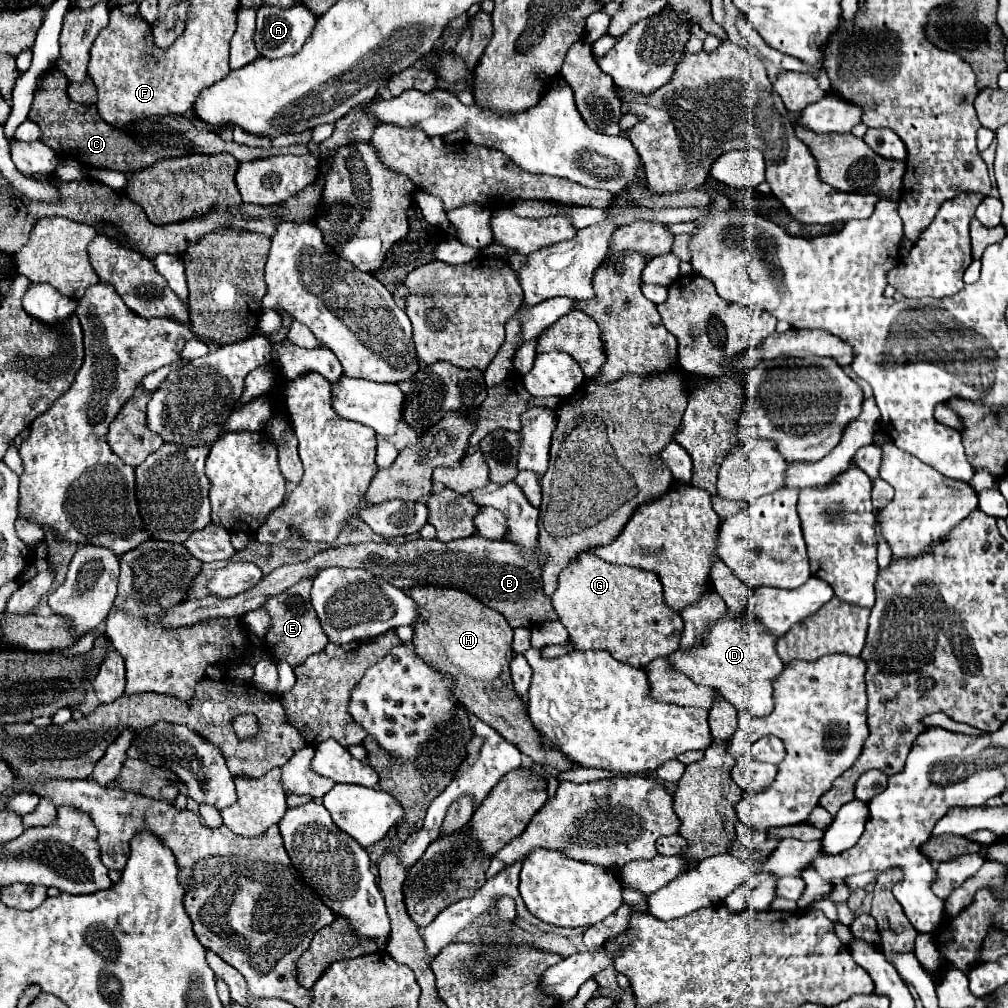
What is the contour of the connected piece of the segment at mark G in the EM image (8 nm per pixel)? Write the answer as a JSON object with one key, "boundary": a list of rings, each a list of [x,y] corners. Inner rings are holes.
{"boundary":[[[582,552],[558,574],[552,608],[570,634],[574,650],[606,650],[618,662],[646,668],[654,658],[678,650],[684,622],[664,604],[662,584],[654,572],[612,566],[594,554]]]}

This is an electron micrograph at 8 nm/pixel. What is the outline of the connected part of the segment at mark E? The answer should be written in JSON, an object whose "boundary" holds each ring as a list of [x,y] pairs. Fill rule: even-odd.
{"boundary":[[[302,580],[302,582],[294,584],[292,588],[288,588],[286,592],[282,592],[278,596],[272,596],[264,604],[268,614],[272,616],[272,626],[270,626],[270,630],[266,634],[266,640],[264,640],[266,648],[274,658],[286,660],[292,668],[296,668],[308,656],[320,652],[328,644],[328,638],[322,632],[318,616],[316,616],[312,604],[310,604],[310,588],[312,588],[312,582]]]}

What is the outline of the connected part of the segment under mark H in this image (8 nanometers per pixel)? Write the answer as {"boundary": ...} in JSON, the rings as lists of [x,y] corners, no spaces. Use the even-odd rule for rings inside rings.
{"boundary":[[[412,586],[406,594],[414,598],[418,606],[418,622],[414,624],[412,636],[416,654],[430,662],[436,670],[454,676],[454,694],[460,704],[492,726],[508,742],[518,746],[522,754],[540,764],[554,766],[558,772],[570,770],[570,762],[566,762],[558,750],[548,750],[538,742],[540,734],[528,718],[526,704],[514,694],[510,678],[510,662],[514,658],[512,628],[506,618],[456,588]]]}

